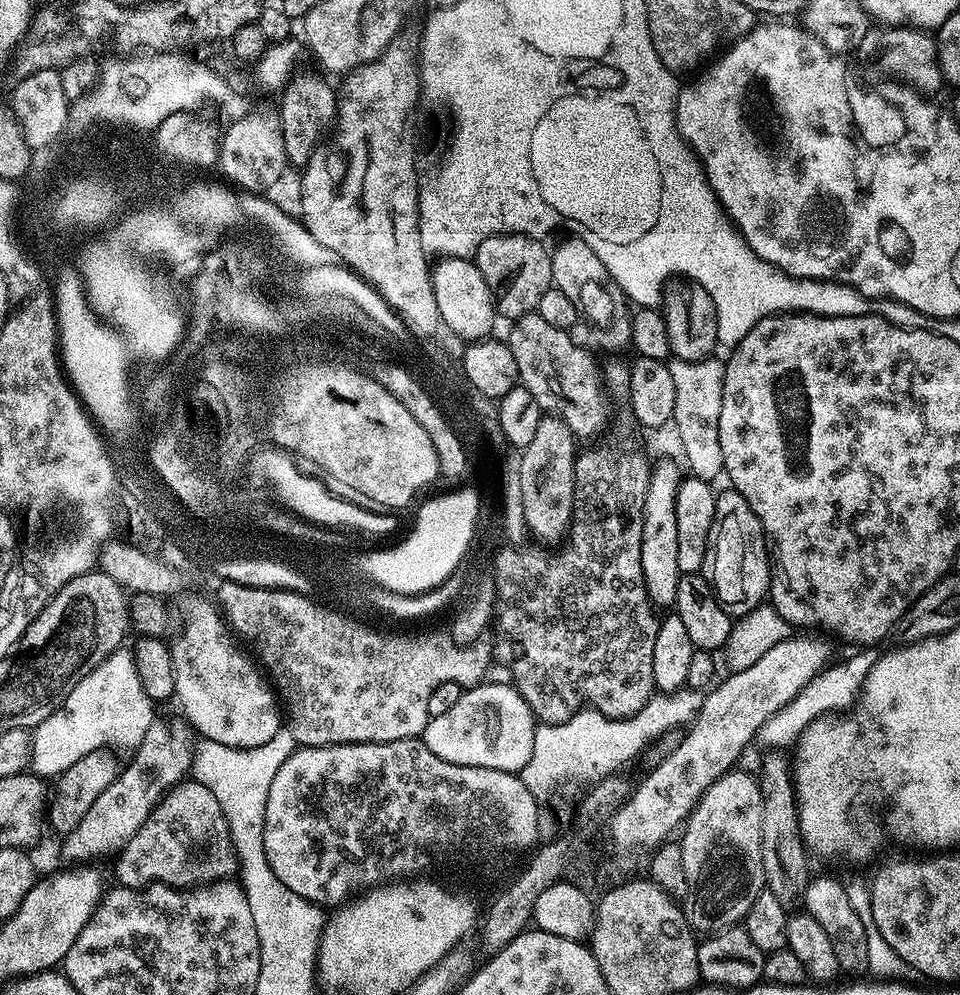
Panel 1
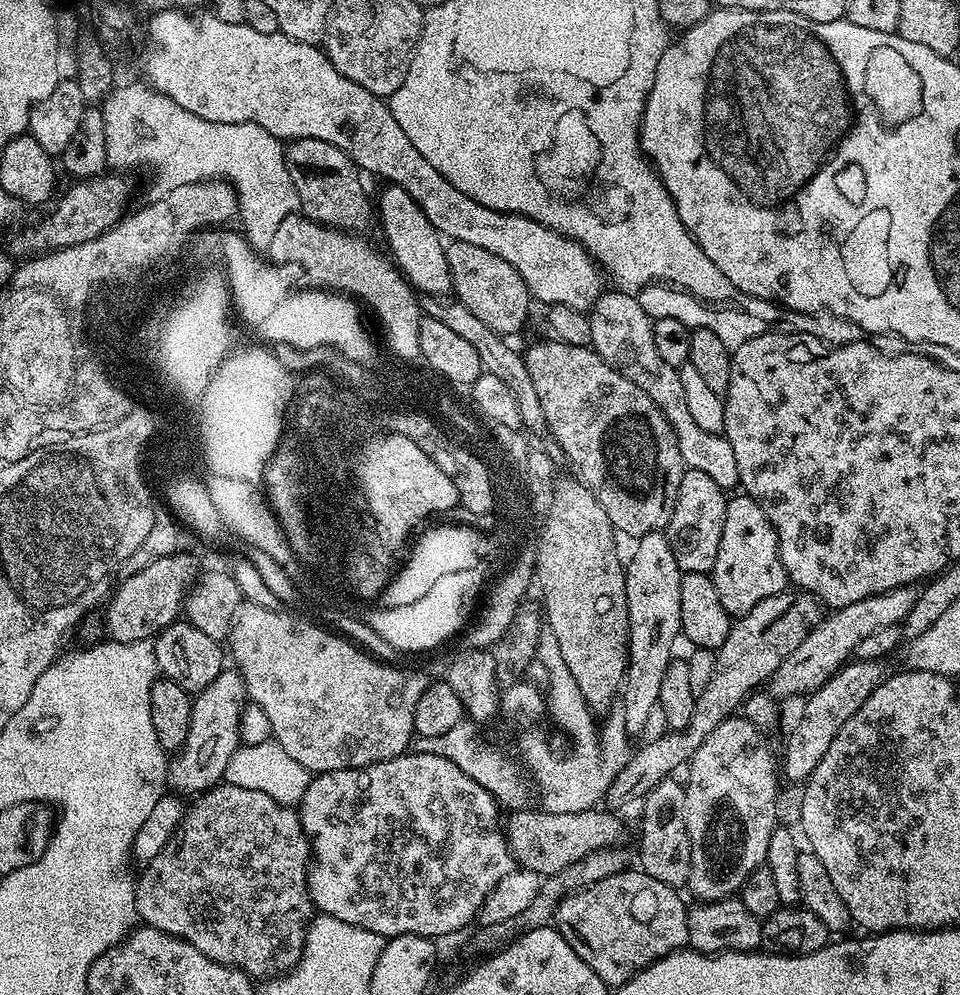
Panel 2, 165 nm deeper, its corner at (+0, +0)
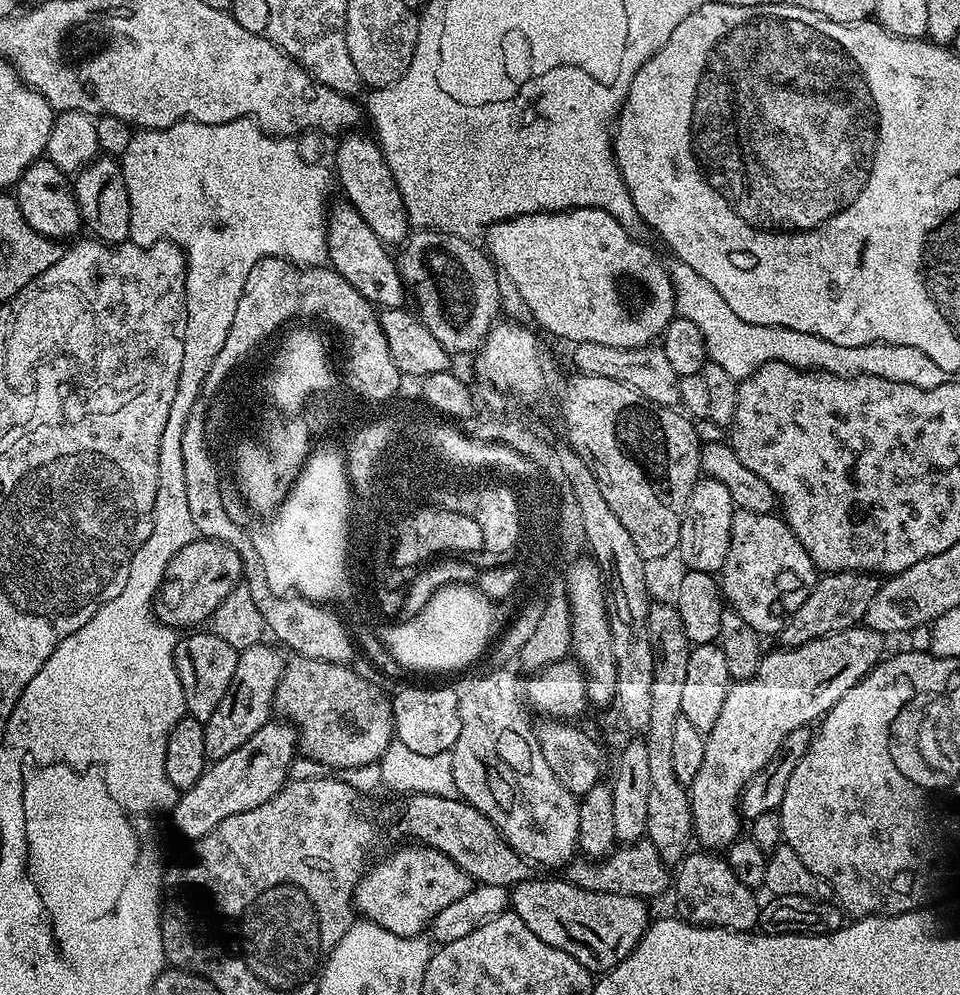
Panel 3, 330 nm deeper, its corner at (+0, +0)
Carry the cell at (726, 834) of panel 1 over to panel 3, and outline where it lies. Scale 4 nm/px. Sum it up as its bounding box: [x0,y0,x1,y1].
[690,626,885,850]

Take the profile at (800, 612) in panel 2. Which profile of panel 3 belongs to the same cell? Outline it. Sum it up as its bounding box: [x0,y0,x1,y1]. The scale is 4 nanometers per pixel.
[778,572,879,647]

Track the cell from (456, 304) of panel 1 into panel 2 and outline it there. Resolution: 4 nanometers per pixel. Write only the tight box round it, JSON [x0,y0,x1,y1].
[378,183,452,298]

